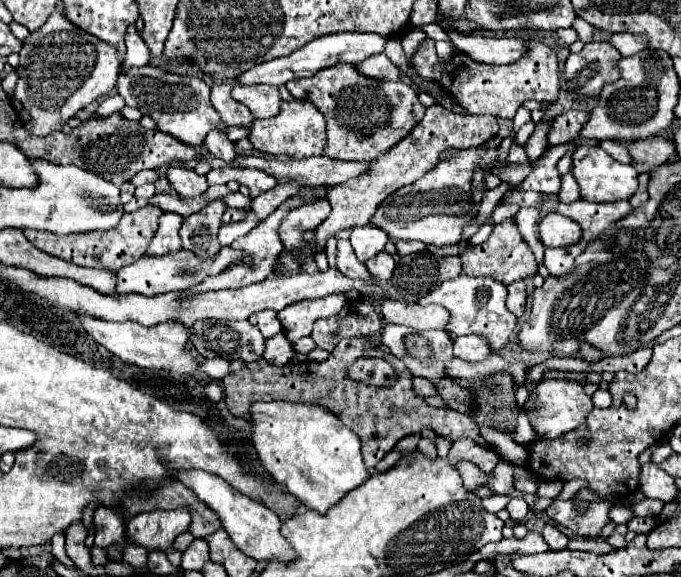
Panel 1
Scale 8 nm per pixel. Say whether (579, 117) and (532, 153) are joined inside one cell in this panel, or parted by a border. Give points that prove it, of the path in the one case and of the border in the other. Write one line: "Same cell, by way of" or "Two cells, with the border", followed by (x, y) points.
Two cells, with the border (547, 148), (547, 135), (550, 131), (552, 120)

